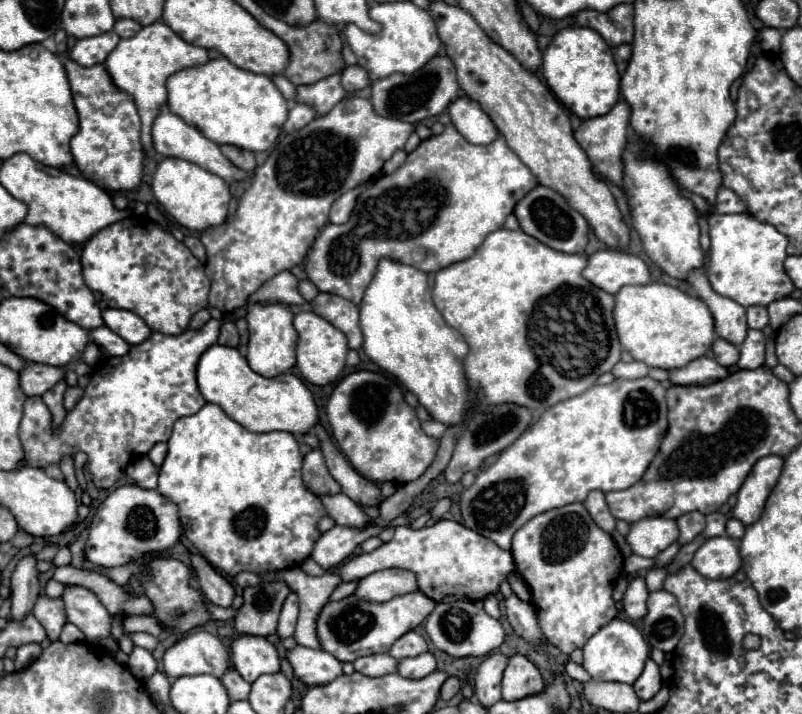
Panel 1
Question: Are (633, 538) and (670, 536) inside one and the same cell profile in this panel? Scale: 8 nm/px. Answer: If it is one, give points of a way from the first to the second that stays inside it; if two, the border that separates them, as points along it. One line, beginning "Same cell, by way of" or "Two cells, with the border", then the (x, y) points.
Same cell, by way of (656, 535)

